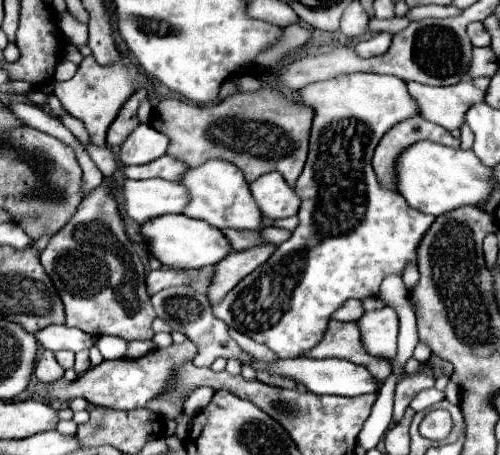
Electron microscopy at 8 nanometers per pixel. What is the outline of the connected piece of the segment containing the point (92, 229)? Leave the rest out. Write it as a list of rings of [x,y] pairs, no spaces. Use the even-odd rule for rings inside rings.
[[[106,180],[98,188],[94,188],[88,198],[82,200],[72,220],[58,234],[50,238],[48,246],[40,254],[40,260],[64,302],[66,326],[74,326],[74,328],[80,328],[82,332],[96,334],[96,336],[102,336],[102,334],[120,336],[128,342],[150,340],[154,336],[152,320],[156,318],[156,312],[146,294],[144,266],[130,248],[130,240],[124,230],[124,220],[118,212],[118,202],[114,196],[110,196],[110,184]]]

